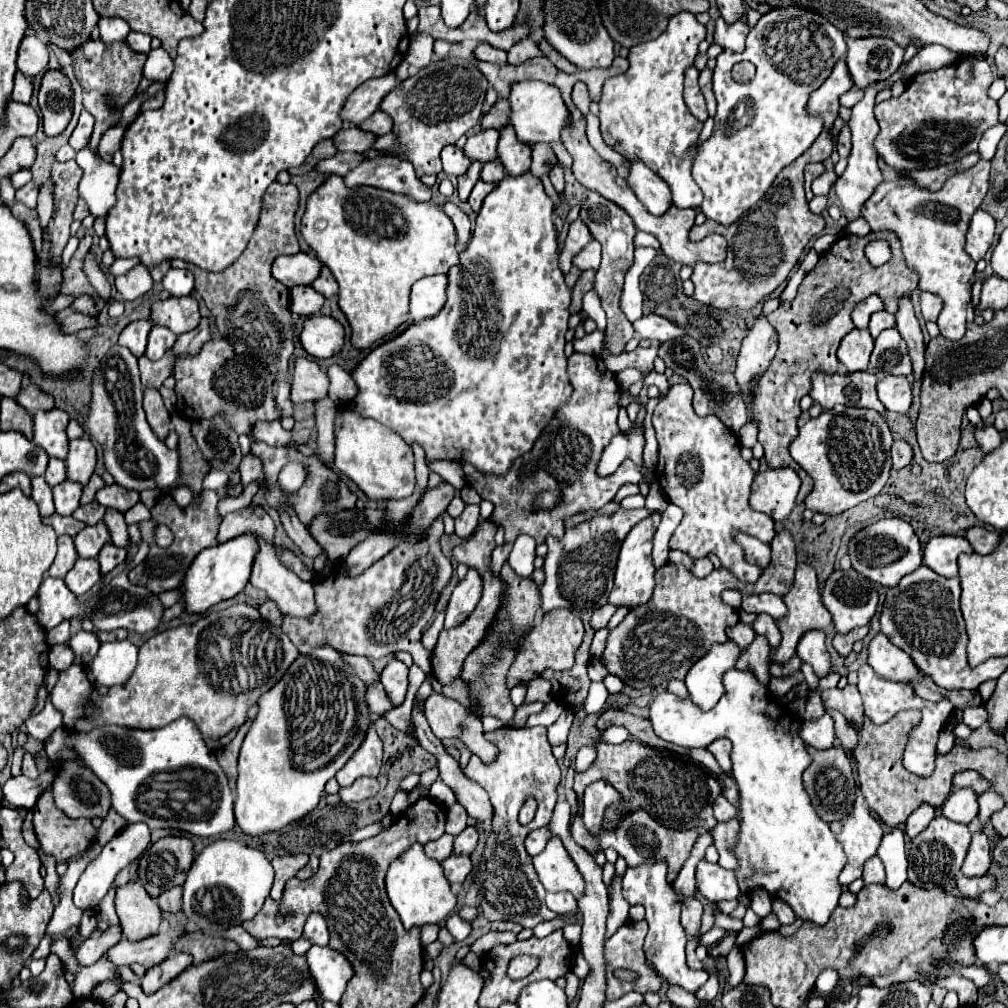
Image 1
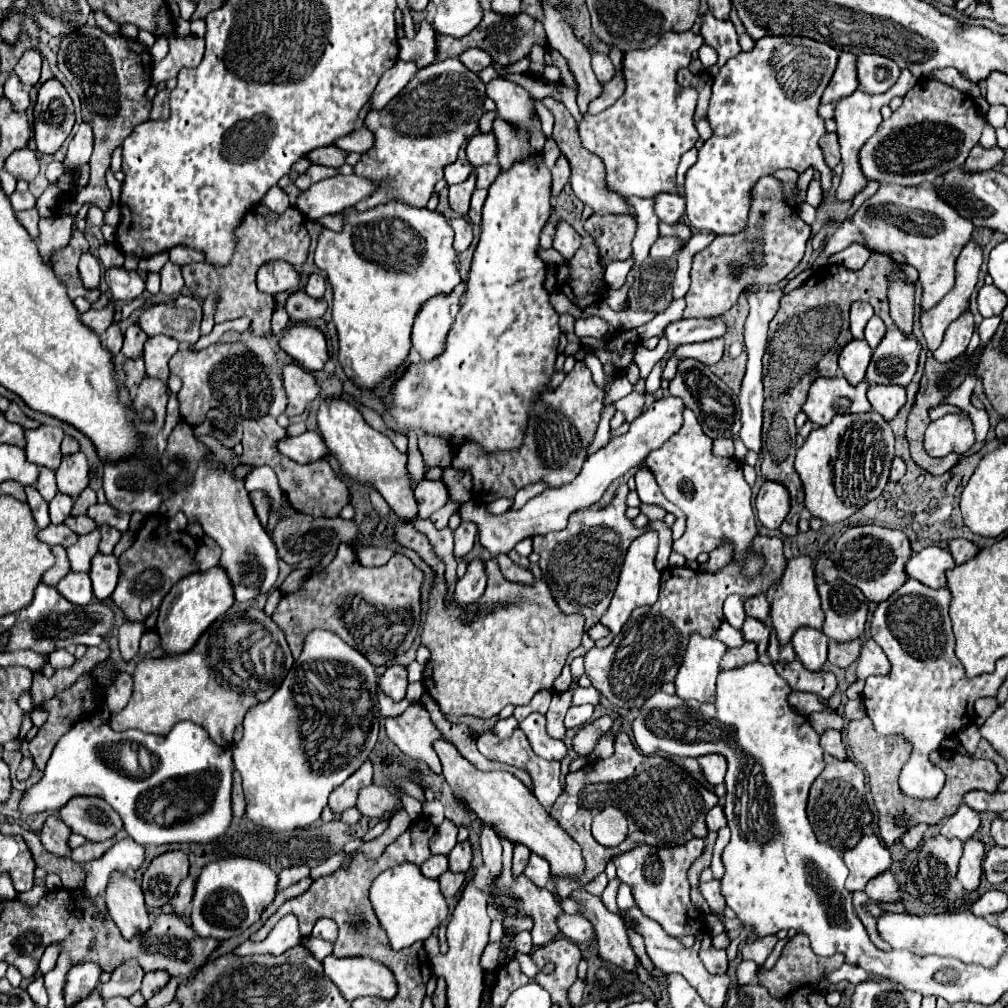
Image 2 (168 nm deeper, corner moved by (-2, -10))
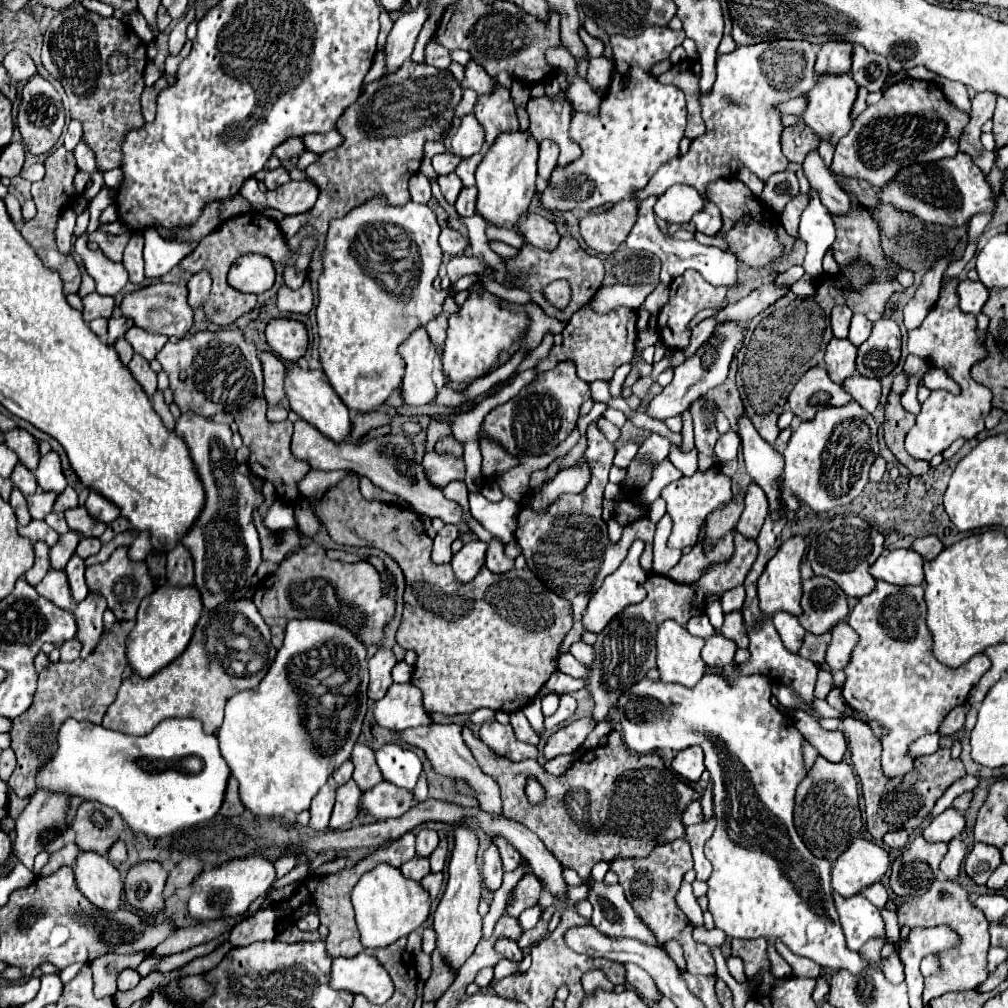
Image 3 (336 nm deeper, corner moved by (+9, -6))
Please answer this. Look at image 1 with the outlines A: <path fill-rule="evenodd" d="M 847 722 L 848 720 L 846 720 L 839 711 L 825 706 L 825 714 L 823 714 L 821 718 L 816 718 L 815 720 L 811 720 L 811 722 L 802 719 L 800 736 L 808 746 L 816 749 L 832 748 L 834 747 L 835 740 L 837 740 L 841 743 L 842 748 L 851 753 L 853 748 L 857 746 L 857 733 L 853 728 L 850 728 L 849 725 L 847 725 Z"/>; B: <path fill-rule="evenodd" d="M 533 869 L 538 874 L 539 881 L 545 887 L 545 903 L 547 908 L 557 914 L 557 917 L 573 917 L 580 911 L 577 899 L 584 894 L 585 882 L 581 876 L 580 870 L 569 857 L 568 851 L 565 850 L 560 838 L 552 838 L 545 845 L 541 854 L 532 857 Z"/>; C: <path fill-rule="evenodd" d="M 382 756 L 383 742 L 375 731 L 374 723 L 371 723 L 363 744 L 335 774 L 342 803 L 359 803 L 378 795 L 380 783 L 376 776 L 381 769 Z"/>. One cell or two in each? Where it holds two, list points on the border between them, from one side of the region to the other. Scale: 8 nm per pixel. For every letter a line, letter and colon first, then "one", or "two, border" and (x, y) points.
A: two, border (825, 714), (833, 721), (835, 739)
B: two, border (546, 891), (569, 892), (576, 899)
C: two, border (375, 777), (357, 777), (348, 786), (340, 788)

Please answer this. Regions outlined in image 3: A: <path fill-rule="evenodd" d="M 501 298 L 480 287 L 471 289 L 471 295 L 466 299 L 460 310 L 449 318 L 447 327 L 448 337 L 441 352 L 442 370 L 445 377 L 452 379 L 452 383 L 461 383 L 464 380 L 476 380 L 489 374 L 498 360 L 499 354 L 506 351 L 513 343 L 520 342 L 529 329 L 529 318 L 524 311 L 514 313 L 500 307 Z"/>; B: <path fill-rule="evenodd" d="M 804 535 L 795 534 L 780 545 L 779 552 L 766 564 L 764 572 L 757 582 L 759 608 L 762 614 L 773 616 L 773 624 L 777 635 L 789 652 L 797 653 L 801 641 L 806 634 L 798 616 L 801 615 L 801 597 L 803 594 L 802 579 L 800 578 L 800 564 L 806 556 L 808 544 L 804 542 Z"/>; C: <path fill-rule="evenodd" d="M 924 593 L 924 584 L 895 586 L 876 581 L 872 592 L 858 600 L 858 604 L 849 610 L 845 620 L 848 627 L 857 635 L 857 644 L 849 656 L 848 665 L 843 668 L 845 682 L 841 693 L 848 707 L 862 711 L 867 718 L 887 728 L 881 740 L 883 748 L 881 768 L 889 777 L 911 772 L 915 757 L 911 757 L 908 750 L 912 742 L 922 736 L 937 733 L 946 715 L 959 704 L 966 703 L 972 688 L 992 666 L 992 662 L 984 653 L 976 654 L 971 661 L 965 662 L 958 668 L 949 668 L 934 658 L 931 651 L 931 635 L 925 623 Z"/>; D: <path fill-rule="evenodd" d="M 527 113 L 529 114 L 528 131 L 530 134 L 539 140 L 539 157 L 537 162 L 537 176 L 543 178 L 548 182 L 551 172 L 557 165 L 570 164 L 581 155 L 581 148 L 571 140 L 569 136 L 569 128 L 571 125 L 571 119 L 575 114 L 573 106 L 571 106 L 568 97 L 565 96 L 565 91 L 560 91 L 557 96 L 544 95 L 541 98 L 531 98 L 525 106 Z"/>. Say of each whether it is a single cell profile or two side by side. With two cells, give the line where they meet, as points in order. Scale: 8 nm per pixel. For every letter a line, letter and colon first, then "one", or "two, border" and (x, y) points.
A: one
B: two, border (772, 615), (776, 611), (787, 611), (797, 617)
C: one
D: two, border (539, 141), (547, 138), (558, 147), (557, 164)

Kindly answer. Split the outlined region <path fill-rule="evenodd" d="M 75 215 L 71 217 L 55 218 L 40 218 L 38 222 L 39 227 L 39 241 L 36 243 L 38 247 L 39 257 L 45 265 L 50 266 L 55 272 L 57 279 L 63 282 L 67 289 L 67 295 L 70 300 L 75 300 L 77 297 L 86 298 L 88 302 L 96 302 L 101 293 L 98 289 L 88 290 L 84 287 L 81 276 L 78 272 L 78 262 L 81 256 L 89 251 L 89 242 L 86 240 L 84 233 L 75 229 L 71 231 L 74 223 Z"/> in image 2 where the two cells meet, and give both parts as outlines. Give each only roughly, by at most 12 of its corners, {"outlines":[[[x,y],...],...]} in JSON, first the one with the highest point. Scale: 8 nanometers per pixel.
{"outlines":[[[75,215],[40,218],[39,257],[52,266],[68,246]],[[75,229],[68,246],[52,255],[51,269],[70,300],[96,302],[98,289],[85,288],[78,272],[89,251],[84,233]]]}

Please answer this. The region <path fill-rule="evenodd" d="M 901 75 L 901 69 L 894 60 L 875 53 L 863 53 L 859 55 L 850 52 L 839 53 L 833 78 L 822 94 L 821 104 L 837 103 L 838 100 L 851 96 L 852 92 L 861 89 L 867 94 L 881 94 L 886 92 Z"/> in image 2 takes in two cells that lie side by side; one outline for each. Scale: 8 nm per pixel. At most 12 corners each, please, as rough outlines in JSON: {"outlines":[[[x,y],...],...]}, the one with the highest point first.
{"outlines":[[[839,53],[821,104],[837,103],[859,89],[857,55]],[[865,52],[856,57],[859,89],[886,92],[901,75],[897,63]]]}

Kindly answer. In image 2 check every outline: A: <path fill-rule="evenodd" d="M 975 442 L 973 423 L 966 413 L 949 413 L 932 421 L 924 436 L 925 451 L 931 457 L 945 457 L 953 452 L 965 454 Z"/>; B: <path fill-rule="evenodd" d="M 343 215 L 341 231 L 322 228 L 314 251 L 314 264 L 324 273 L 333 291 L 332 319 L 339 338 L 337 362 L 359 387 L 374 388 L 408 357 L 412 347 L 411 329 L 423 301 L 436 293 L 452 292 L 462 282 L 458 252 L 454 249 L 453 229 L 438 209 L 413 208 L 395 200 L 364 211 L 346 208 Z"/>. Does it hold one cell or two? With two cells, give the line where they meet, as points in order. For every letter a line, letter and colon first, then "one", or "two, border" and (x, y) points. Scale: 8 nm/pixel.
A: one
B: one

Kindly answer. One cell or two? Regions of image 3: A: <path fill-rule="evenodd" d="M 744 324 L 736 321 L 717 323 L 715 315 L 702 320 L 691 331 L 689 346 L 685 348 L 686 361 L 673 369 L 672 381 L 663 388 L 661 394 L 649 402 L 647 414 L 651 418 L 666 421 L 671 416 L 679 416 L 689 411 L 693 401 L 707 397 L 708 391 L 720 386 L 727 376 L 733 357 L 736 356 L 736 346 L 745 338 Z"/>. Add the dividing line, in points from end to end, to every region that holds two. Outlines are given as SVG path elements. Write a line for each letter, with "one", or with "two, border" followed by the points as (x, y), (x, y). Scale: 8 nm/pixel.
A: two, border (717, 323), (713, 332), (686, 357)

